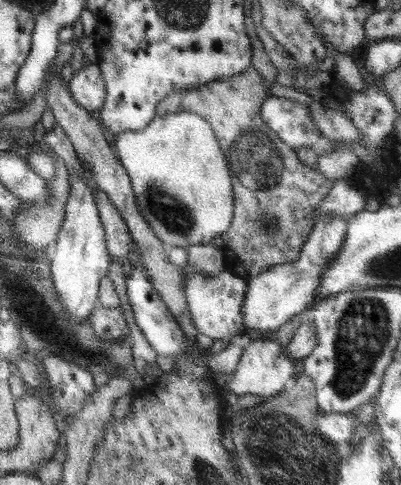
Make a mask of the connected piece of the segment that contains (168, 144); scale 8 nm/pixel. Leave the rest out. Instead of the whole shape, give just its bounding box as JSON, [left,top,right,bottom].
[111,112,234,249]

